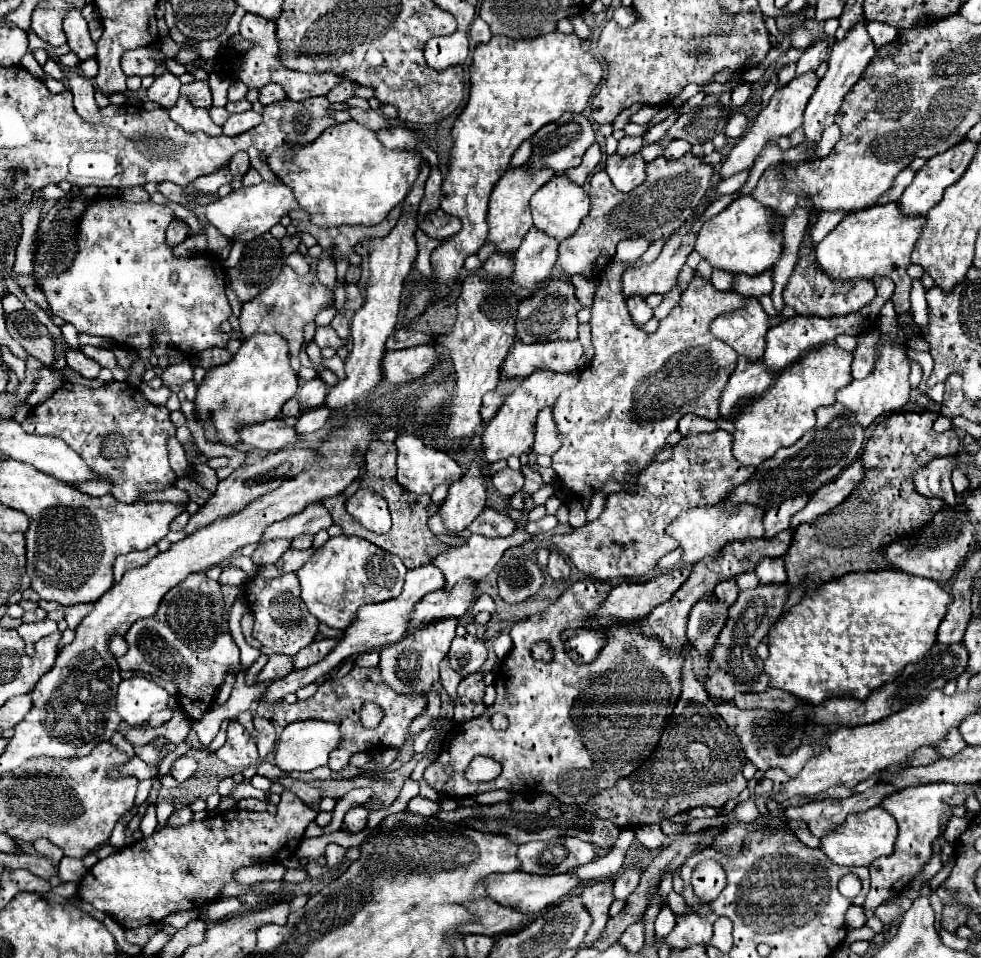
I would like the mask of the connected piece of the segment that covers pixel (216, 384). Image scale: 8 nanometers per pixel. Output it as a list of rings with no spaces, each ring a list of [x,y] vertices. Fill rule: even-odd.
[[[254,334],[246,338],[234,358],[206,372],[206,380],[198,386],[196,416],[208,420],[218,430],[218,440],[228,446],[240,442],[236,428],[242,424],[266,422],[280,416],[284,402],[296,396],[298,372],[290,366],[288,342],[280,334]]]

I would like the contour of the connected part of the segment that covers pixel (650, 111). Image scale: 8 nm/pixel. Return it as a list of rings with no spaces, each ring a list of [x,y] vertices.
[[[642,106],[636,114],[630,116],[631,122],[636,122],[636,124],[648,124],[656,114],[658,114],[660,106]]]

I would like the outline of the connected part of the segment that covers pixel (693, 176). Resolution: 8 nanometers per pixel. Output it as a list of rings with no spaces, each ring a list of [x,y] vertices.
[[[690,152],[678,160],[658,156],[654,162],[646,164],[646,180],[628,194],[618,192],[604,170],[596,172],[588,188],[588,196],[592,200],[590,214],[580,222],[580,228],[558,246],[556,266],[568,278],[582,274],[586,280],[596,282],[602,270],[612,262],[620,240],[668,240],[696,214],[698,202],[708,192],[712,172],[712,166],[704,164]]]

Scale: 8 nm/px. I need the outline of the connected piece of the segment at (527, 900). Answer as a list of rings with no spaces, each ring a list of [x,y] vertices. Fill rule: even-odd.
[[[508,872],[508,874],[490,874],[490,878],[486,878],[486,890],[488,890],[488,896],[494,898],[496,902],[510,902],[510,906],[518,906],[528,914],[538,914],[538,912],[544,912],[550,904],[566,898],[580,882],[582,880],[574,872],[564,872],[556,876]]]

